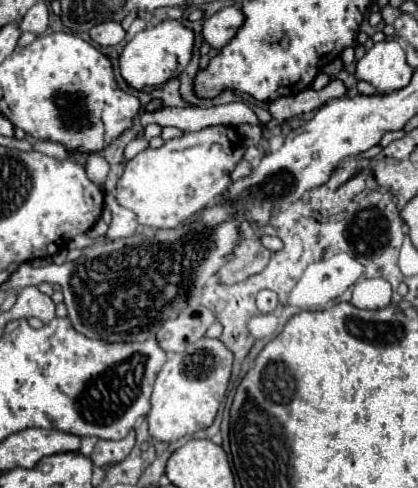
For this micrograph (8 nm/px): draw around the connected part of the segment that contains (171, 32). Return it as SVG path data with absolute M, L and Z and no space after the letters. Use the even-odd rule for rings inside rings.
M163 21L155 27L147 27L139 31L119 55L119 69L121 77L127 81L129 87L141 91L147 87L159 87L169 79L177 77L191 59L193 51L193 31L185 29L179 21Z

